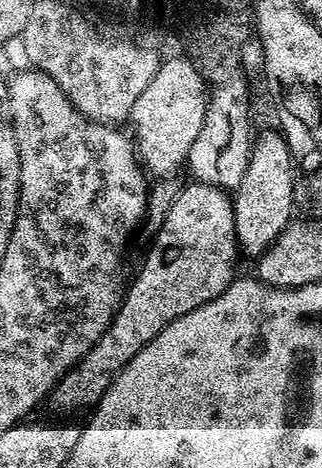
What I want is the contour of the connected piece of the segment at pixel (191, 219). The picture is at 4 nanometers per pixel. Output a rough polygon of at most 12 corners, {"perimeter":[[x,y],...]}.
{"perimeter":[[185,186],[108,332],[50,396],[95,408],[170,321],[237,278],[236,208]]}

